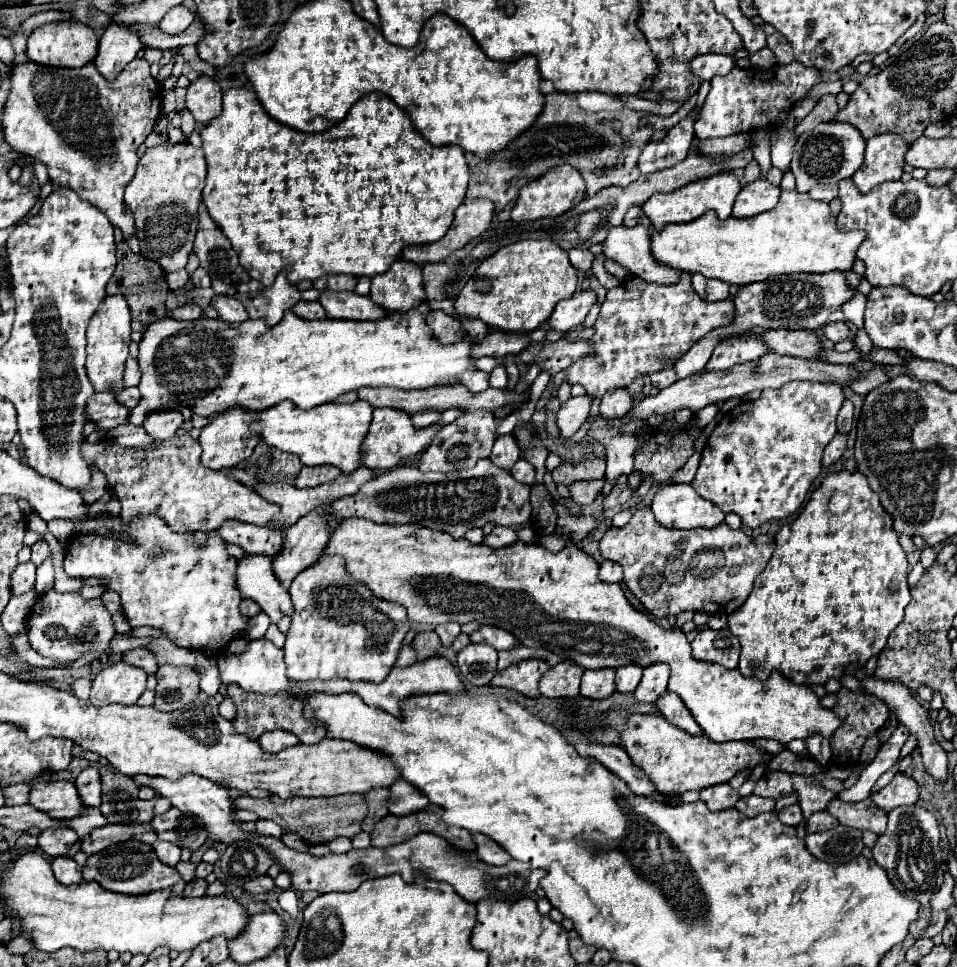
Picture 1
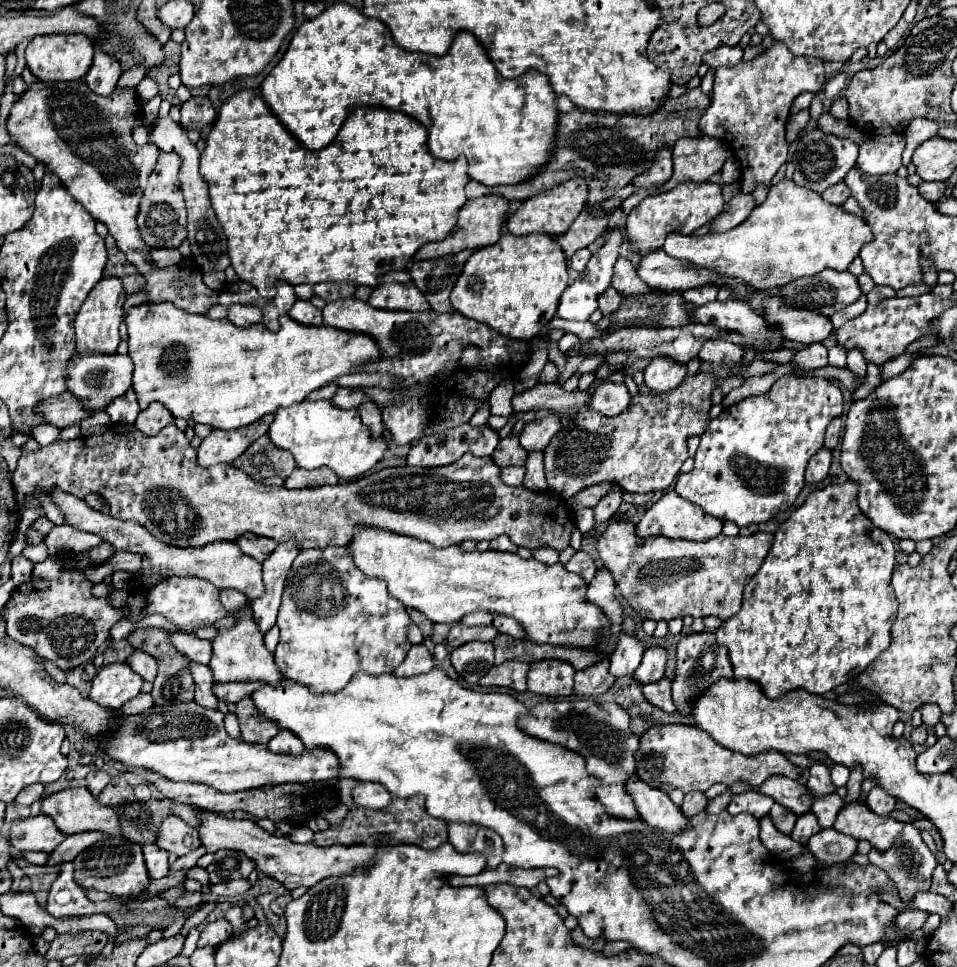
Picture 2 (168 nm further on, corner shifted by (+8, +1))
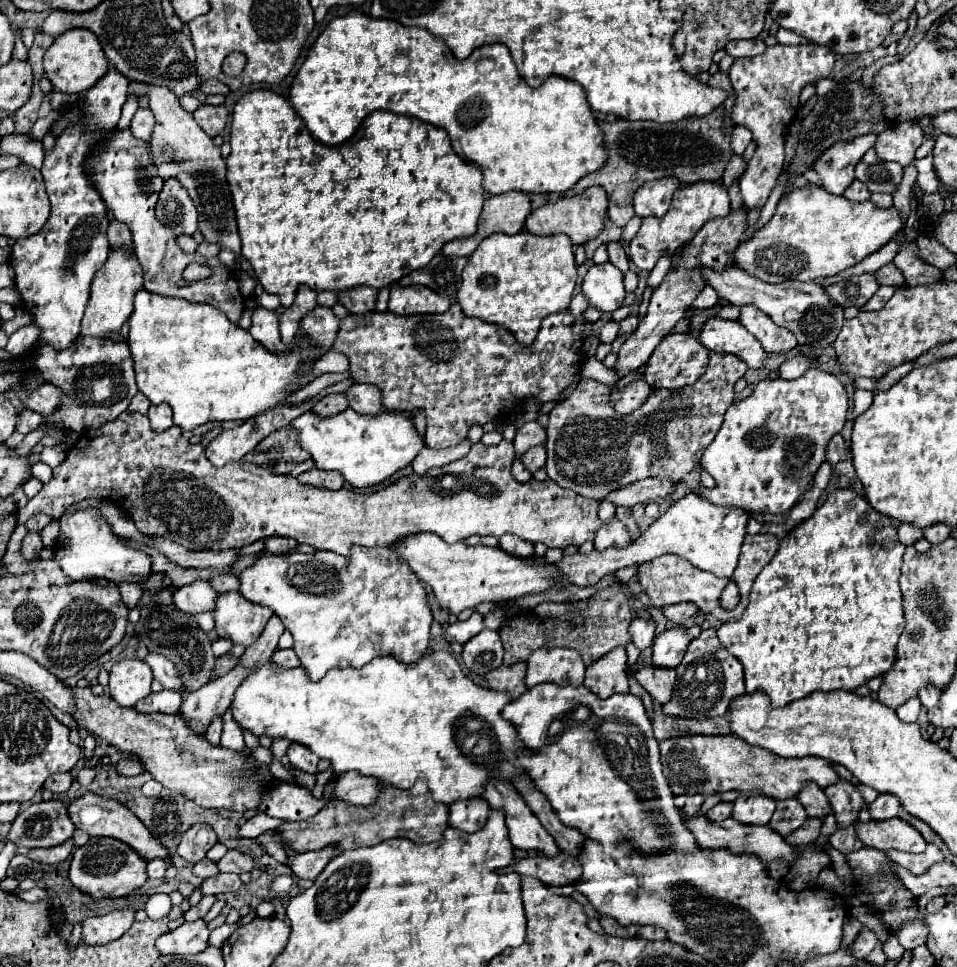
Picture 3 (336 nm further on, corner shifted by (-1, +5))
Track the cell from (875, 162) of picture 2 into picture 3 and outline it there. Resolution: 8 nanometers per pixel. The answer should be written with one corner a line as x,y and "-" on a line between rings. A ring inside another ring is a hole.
915,122
891,124
885,132
879,134
875,150
883,160
899,162
909,166
915,160
915,150
925,142
923,130

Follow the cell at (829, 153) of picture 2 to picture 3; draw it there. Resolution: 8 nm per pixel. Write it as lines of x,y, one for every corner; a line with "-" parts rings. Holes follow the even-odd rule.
865,134
853,142
835,144
821,154
813,170
821,176
823,188
835,196
841,196
855,180
855,164
871,146
875,146
875,140
877,134

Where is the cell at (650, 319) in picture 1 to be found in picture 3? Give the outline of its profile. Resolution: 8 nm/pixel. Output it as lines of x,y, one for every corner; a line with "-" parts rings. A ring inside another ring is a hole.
755,306
741,308
739,322
763,344
767,352
789,352
797,346
795,336
787,328
777,326
767,314
757,310

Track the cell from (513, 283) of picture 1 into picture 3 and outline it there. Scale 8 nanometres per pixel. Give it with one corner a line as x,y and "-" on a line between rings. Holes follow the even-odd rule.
529,232
513,236
493,234
469,256
455,300
465,316
491,322
511,332
519,344
529,346
545,316
569,308
577,284
577,266
569,236
539,238

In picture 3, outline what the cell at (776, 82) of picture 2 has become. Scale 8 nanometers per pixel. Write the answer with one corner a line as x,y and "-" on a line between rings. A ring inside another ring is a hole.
817,44
807,46
769,46
763,54
751,58
735,58
729,78
735,88
737,100
733,106
733,120
753,132
757,150
749,160
745,174
739,178
739,190
743,196
743,206
747,210
763,208
767,202
779,174
783,168
783,136
787,126
797,114
799,94
805,84
815,82
817,78
827,78
833,72
835,54
829,48

